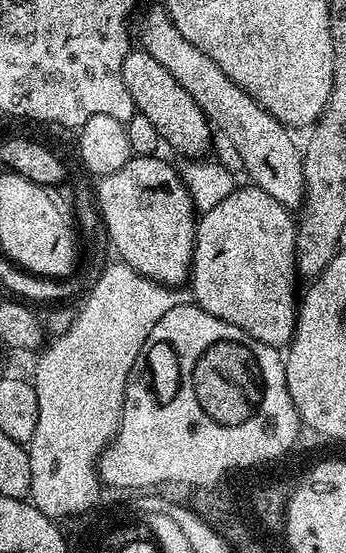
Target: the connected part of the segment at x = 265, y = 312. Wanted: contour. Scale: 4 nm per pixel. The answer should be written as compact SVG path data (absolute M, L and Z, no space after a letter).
M255 186L247 187L233 187L232 192L226 194L226 198L222 198L222 202L218 202L218 206L214 206L214 210L206 210L197 219L196 241L194 242L194 250L192 251L192 270L190 273L190 285L192 284L191 299L202 310L206 310L206 314L214 314L214 318L222 318L226 322L238 326L238 330L250 334L258 342L268 344L271 348L280 350L291 344L292 335L296 329L296 313L298 311L298 288L296 292L296 280L298 281L296 270L297 221L294 219L293 213L289 209L283 208L278 202L274 202L274 198L270 198L270 194L266 194L266 190Z

